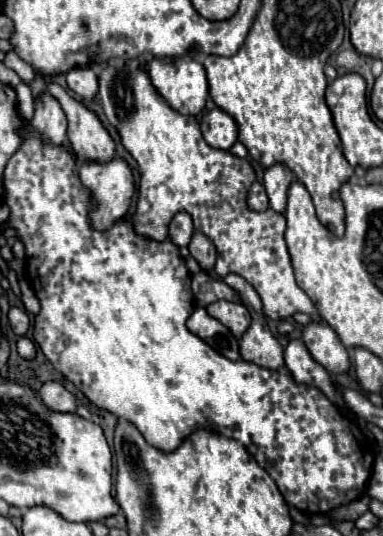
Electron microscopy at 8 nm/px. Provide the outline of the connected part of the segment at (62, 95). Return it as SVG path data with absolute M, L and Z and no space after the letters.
M47 83L47 89L53 97L59 99L65 115L67 115L67 135L75 155L95 161L109 161L115 157L115 143L99 117L87 109L83 103L75 101L67 95L67 91L59 83Z

